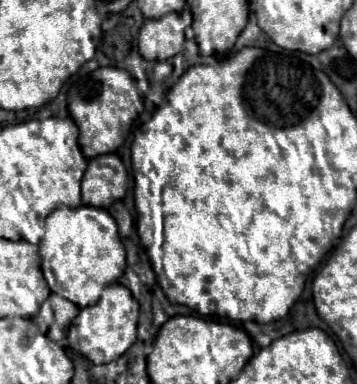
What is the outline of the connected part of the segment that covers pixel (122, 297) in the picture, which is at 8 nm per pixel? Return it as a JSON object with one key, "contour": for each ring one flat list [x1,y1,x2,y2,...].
{"contour":[[110,284,94,306,82,308,80,314,72,320,68,330,68,344,94,364,108,364,122,356,136,342,137,324,138,302,130,290,122,284]]}

